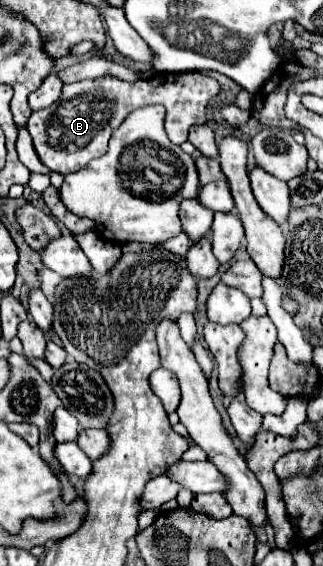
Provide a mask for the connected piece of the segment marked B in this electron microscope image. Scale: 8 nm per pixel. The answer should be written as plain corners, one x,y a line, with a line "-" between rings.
183,73
183,75
159,75
151,79
141,79
137,83
125,83
115,77
101,77
93,81
79,81
71,85
63,85
61,99
45,109
39,109
31,115
27,123
27,131
33,137
35,151
41,163
55,173
67,175
91,159
107,153
109,137
115,127
123,121
123,117
151,103
161,103
167,109
165,127
171,143
181,145
187,141
187,131
191,125
203,125
207,121
207,105
219,93
219,83
205,73

